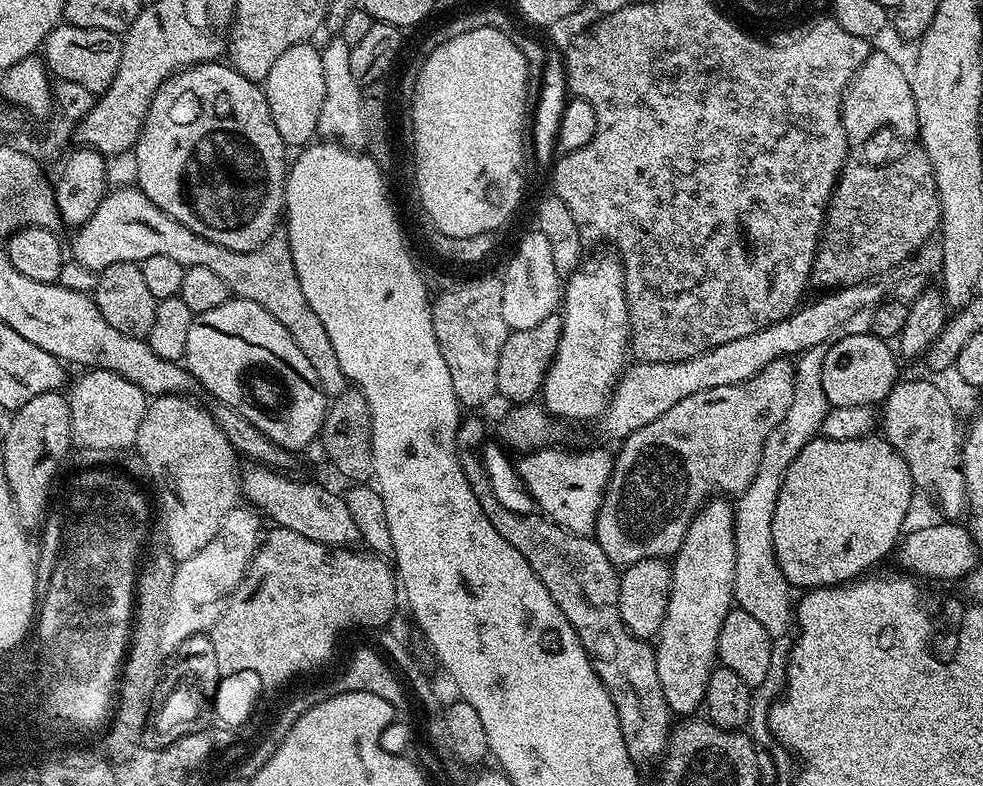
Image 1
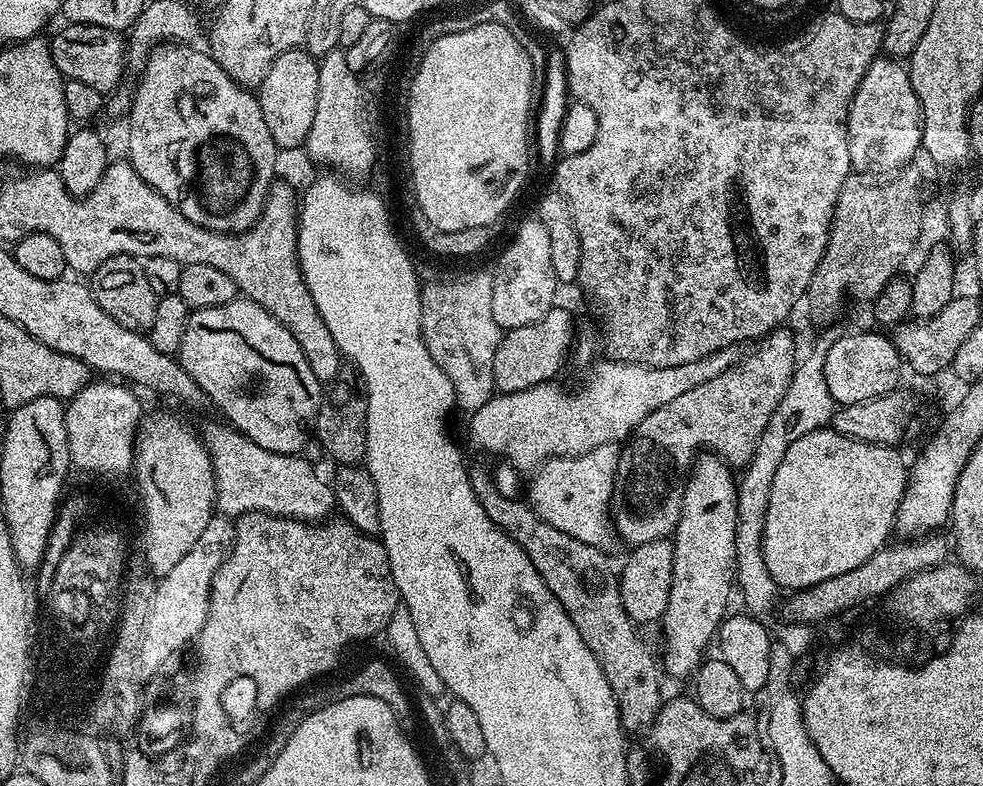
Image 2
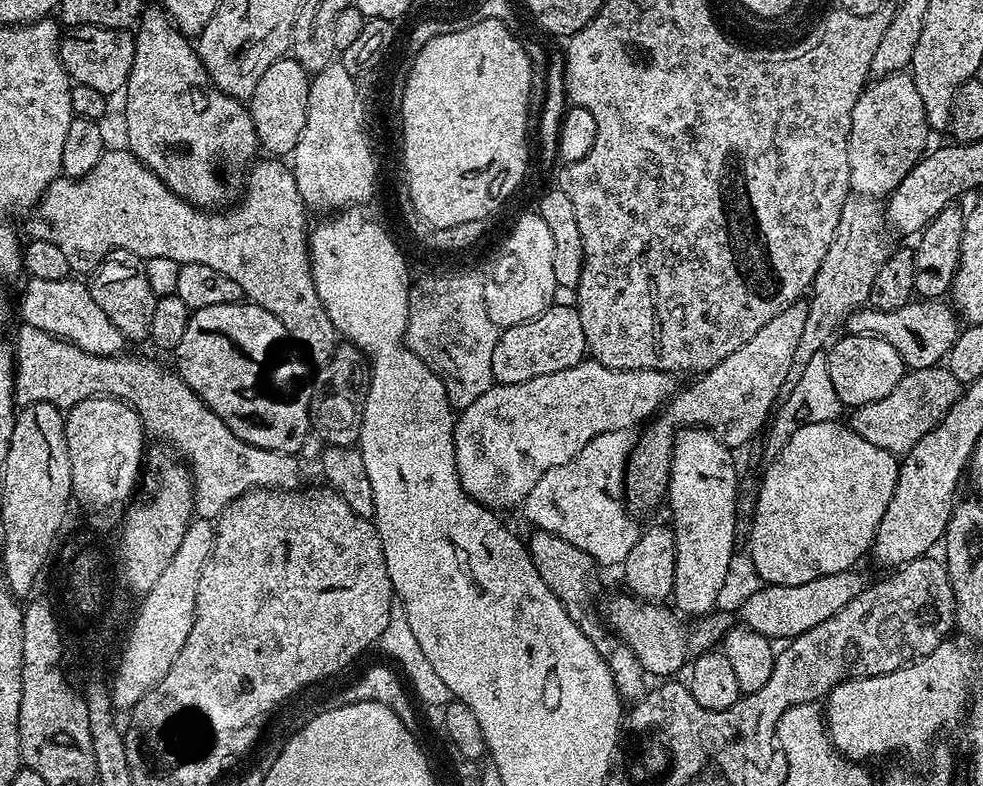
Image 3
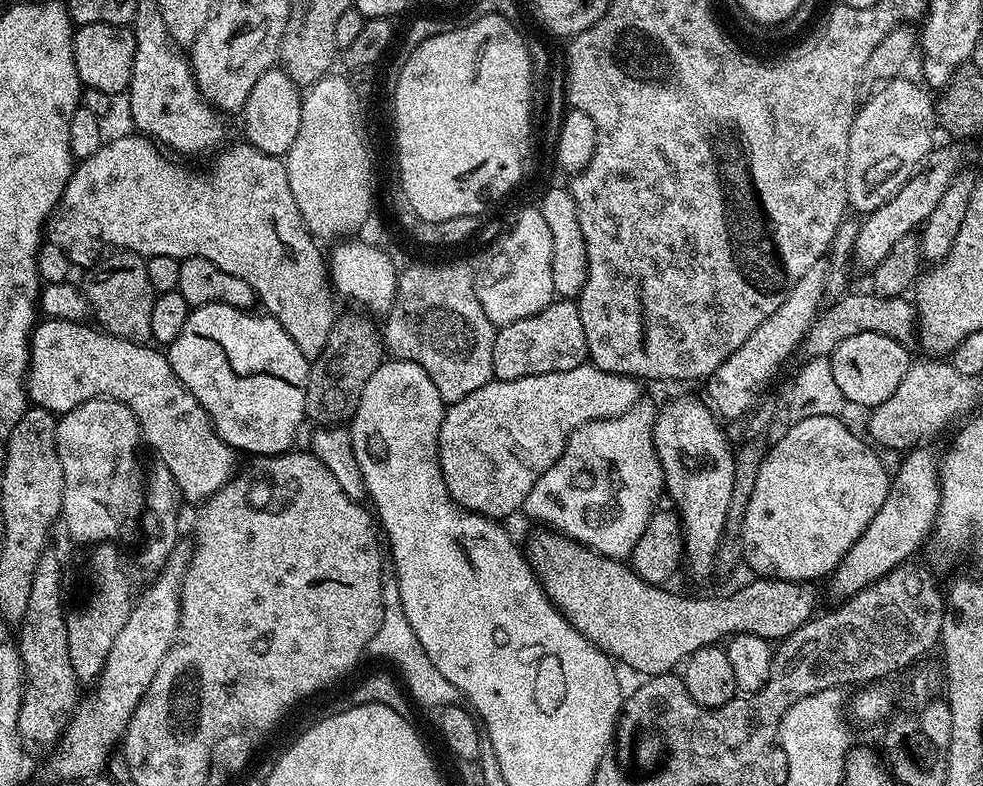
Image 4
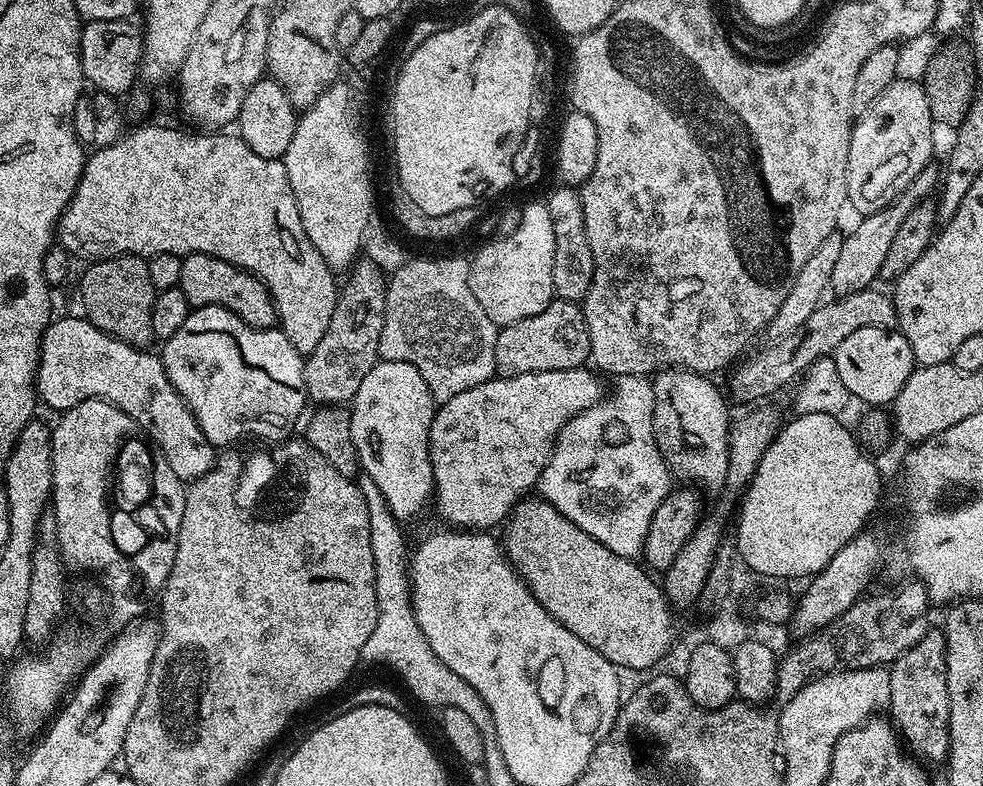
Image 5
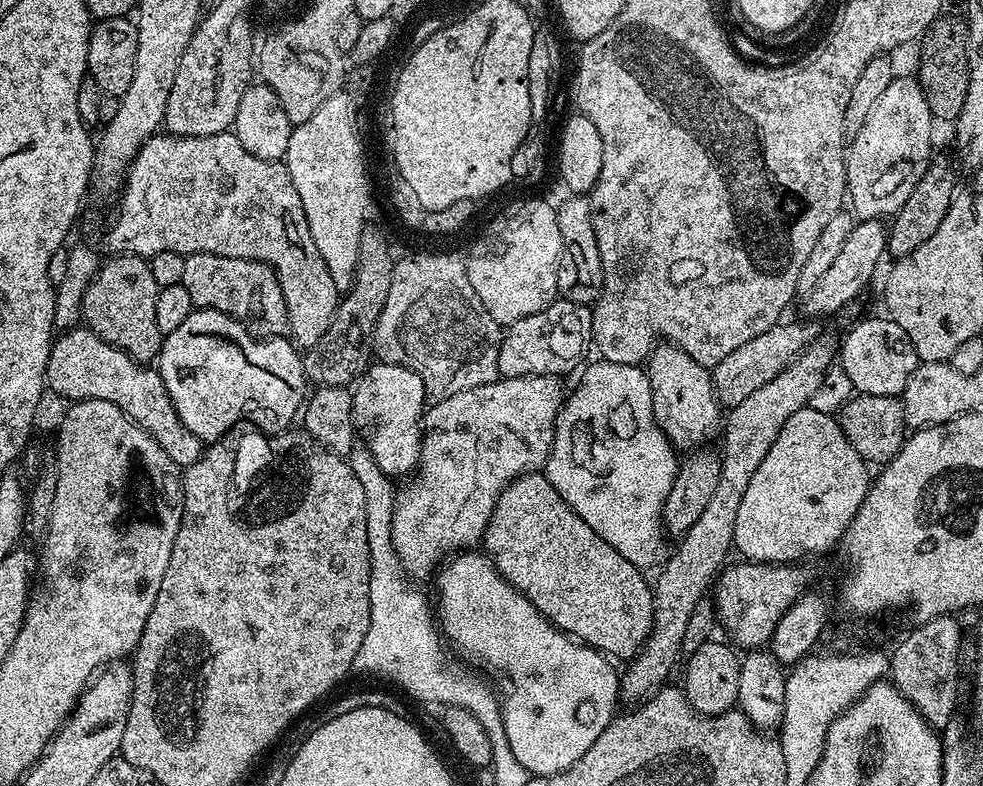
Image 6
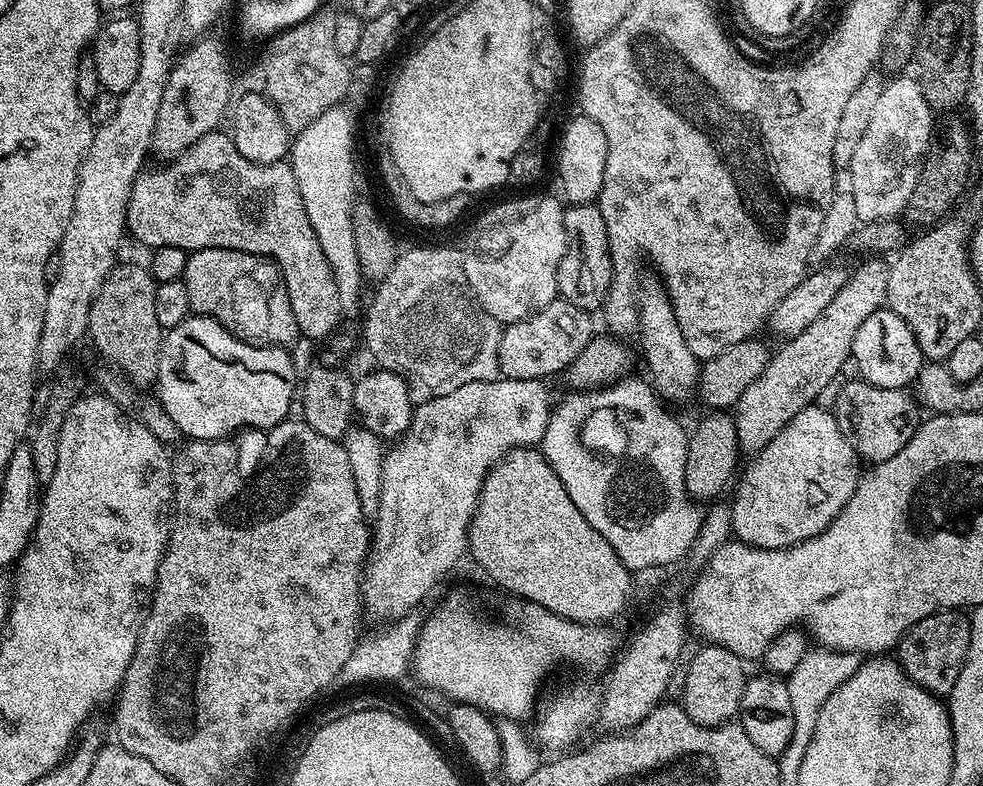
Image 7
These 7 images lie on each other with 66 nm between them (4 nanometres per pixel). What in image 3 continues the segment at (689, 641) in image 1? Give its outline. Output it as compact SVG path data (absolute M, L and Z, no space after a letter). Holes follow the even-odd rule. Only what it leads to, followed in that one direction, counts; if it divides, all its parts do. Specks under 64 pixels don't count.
M689 426L672 438L672 459L668 462L666 508L672 511L676 561L671 603L688 618L707 616L717 607L716 599L732 568L736 534L736 489L738 475L732 453L706 428Z

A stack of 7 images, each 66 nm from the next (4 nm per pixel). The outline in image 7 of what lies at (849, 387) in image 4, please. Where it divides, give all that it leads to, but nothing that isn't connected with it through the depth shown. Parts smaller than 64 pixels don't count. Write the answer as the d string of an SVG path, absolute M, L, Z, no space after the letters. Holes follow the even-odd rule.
M887 306L870 314L870 318L858 326L850 360L853 365L856 363L860 371L857 372L859 379L879 388L908 388L915 385L926 363L916 335L912 333L911 323Z

